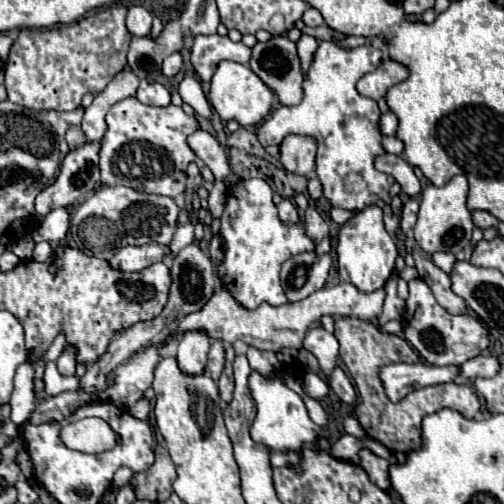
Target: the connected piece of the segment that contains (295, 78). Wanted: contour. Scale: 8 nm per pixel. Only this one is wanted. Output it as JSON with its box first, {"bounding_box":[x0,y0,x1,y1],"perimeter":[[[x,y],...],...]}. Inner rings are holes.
{"bounding_box":[250,35,302,105],"perimeter":[[[286,35],[272,37],[268,43],[258,43],[252,49],[250,69],[278,95],[282,105],[298,105],[302,101],[302,73],[300,73],[300,57],[296,53],[296,43],[292,43]]]}

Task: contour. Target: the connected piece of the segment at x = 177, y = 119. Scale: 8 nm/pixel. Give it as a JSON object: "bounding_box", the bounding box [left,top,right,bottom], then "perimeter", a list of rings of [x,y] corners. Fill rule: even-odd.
{"bounding_box":[100,97,200,197],"perimeter":[[[136,97],[118,101],[106,115],[108,133],[100,149],[102,185],[126,185],[146,193],[180,197],[186,189],[186,167],[196,159],[188,145],[188,135],[200,129],[196,117],[190,117],[182,107],[168,105],[164,109],[144,105]]]}

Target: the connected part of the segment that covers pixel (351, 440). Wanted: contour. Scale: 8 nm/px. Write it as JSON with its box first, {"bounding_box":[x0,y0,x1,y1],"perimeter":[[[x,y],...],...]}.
{"bounding_box":[332,435,392,463],"perimeter":[[[342,435],[334,445],[332,445],[332,455],[344,461],[352,461],[352,463],[360,463],[360,449],[368,449],[378,457],[392,457],[392,453],[376,439],[364,435],[364,437],[352,437],[352,435]]]}

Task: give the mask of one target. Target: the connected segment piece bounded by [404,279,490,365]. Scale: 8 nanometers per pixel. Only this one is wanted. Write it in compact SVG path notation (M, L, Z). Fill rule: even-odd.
M422 279L408 281L408 299L404 313L404 335L406 341L420 353L430 365L462 365L464 361L480 355L488 347L488 331L474 317L456 317L442 309L430 287Z

